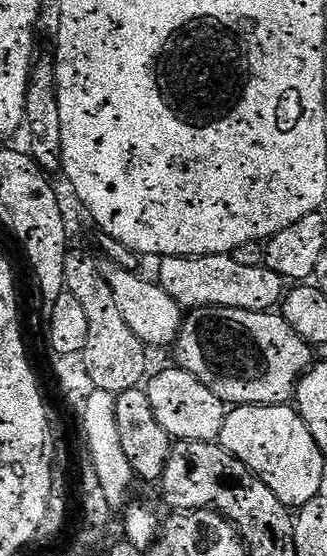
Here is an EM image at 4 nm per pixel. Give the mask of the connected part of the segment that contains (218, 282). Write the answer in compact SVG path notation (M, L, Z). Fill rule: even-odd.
M220 255L218 257L164 257L158 262L159 277L157 284L174 299L176 305L183 311L218 311L220 309L240 309L246 313L266 314L280 304L279 285L281 278L273 271L258 264L242 265L235 261L234 256Z

